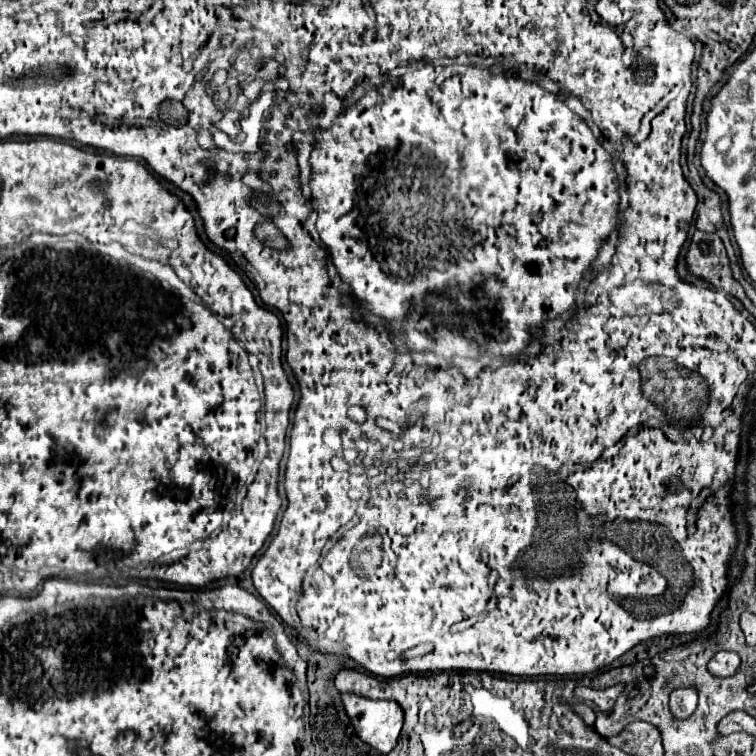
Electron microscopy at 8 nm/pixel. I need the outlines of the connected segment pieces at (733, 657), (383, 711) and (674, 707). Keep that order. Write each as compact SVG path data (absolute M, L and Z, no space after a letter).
M720 650L720 652L716 652L714 658L708 662L708 670L710 670L714 676L732 676L740 664L741 660L738 660L738 654L736 654L736 652Z
M344 694L342 704L348 720L364 744L378 750L380 754L394 750L402 730L402 712L396 702L368 700L362 696Z
M680 688L671 692L669 698L670 712L676 720L686 720L694 714L696 710L696 690L694 688Z

